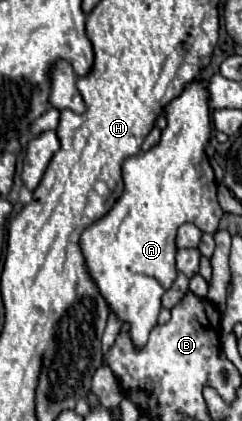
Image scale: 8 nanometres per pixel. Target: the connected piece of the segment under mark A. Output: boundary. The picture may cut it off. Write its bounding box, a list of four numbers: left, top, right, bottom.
[80,81,224,349]

